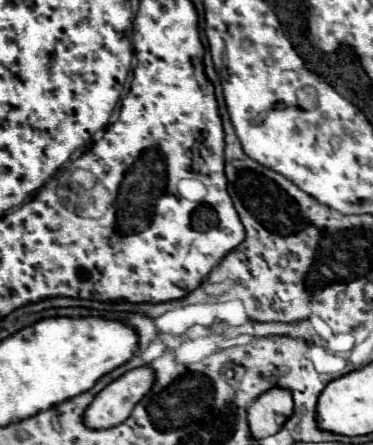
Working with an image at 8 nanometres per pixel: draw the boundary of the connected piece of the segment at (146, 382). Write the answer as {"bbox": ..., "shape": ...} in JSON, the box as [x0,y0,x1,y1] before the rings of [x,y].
{"bbox":[84,366,154,428],"shape":[[[140,366],[128,370],[118,380],[110,382],[88,406],[84,420],[88,428],[112,428],[124,422],[132,408],[150,392],[154,384],[152,366]]]}

